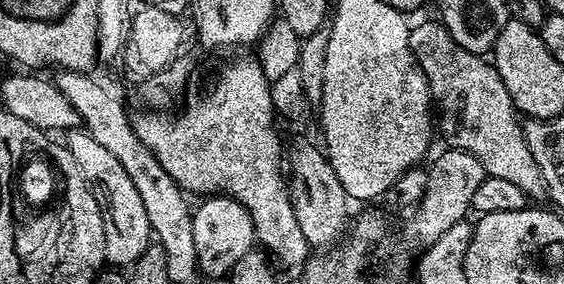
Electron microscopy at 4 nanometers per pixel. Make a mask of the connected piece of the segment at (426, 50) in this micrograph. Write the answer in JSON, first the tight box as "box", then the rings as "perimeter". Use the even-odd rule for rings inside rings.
{"box":[409,21,546,201],"perimeter":[[[433,21],[433,23],[420,23],[409,30],[410,49],[422,69],[422,73],[428,82],[428,94],[432,96],[435,114],[438,116],[438,131],[444,134],[444,139],[449,148],[465,151],[478,161],[482,161],[485,176],[493,175],[502,177],[510,181],[513,185],[518,185],[522,193],[528,195],[529,200],[540,201],[546,195],[542,169],[534,161],[530,154],[530,145],[526,145],[524,128],[518,118],[518,112],[510,93],[506,93],[506,85],[502,77],[496,72],[495,66],[484,55],[475,55],[450,37],[450,33],[444,28],[443,23]]]}

